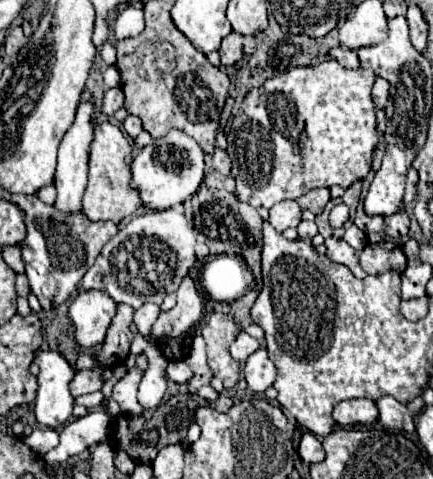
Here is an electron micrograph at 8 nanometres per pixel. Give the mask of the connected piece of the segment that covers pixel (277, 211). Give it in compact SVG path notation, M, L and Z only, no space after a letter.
M282 200L270 208L268 222L278 230L284 232L288 226L298 226L302 220L302 210L296 200Z

